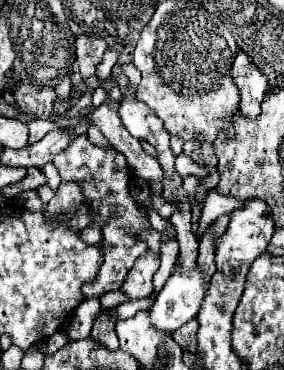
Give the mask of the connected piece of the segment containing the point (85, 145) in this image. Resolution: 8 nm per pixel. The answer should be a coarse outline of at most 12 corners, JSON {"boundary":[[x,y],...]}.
{"boundary":[[73,139],[53,159],[81,183],[105,261],[85,299],[121,289],[151,227],[115,149]]}

